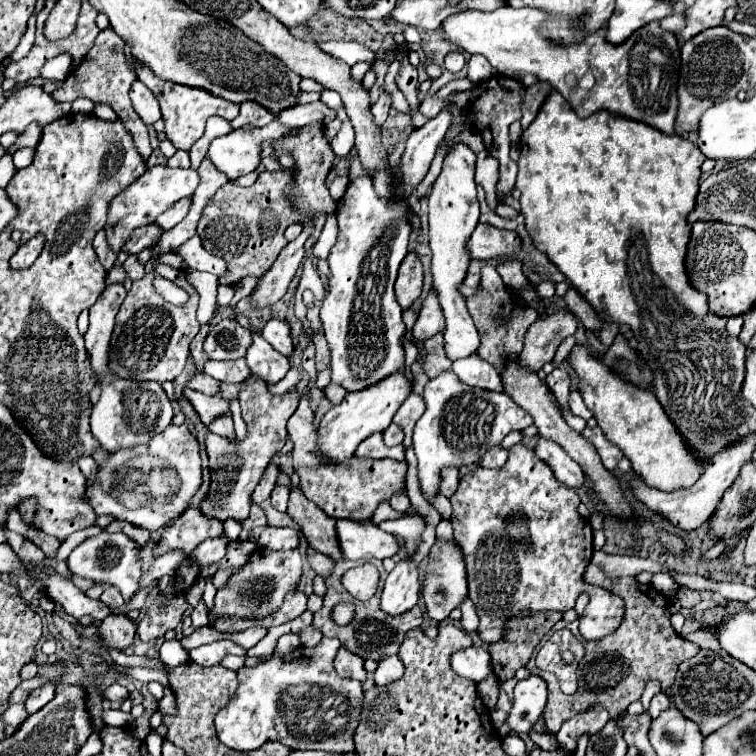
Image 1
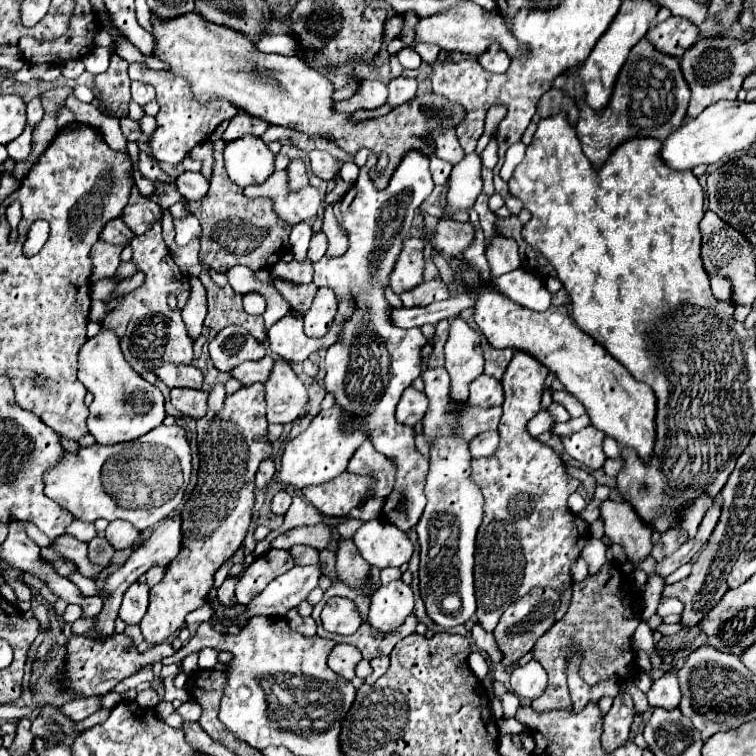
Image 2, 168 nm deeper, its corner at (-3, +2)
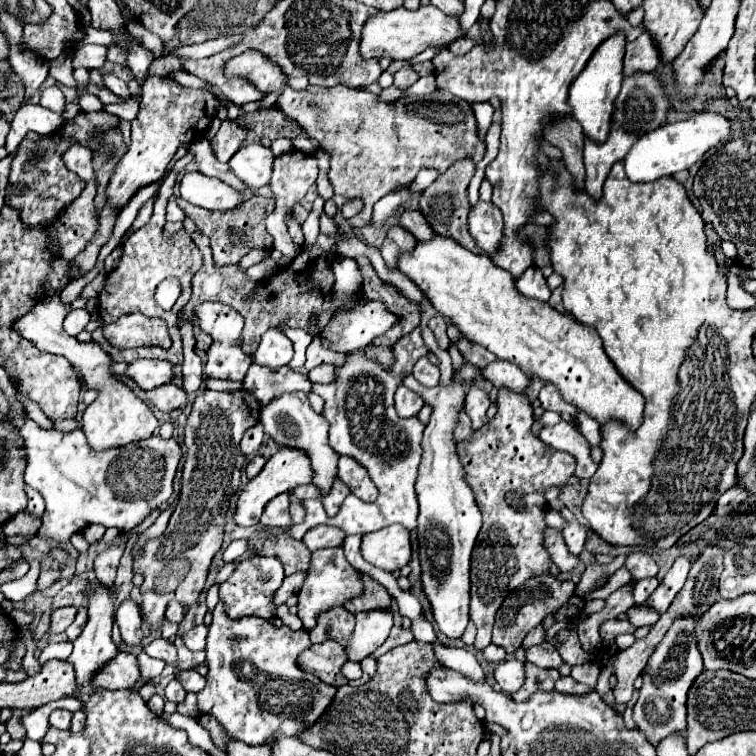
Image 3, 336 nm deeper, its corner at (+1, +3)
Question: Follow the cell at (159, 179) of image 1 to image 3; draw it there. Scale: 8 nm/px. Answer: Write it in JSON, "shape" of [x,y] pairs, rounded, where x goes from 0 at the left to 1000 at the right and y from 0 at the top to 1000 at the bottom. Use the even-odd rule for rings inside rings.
{"shape":[[[262,226],[243,229],[243,234],[238,239],[238,261],[254,271],[262,271],[262,274],[270,274],[278,279],[307,276],[307,274],[317,271],[317,266],[323,266],[320,255],[315,255],[296,239],[272,234]]]}

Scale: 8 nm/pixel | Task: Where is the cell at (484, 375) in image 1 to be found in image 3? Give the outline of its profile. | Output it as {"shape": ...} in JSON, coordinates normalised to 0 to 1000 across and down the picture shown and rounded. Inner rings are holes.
{"shape":[[[624,509],[622,517],[619,517],[619,522],[616,522],[614,541],[616,541],[616,549],[624,554],[624,565],[627,567],[635,567],[646,557],[643,554],[643,544],[646,544],[648,536],[651,536],[648,522],[640,515]]]}

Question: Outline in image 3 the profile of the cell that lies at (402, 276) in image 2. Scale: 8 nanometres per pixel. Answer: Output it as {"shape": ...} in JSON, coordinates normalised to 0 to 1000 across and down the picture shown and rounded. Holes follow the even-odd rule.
{"shape":[[[529,298],[519,300],[519,303],[513,306],[513,311],[511,311],[508,324],[503,327],[511,353],[513,353],[516,358],[526,358],[526,353],[524,353],[526,343],[529,343],[534,335],[548,332],[548,327],[550,327],[550,316],[542,313],[542,308],[540,308],[537,303],[532,303]]]}

